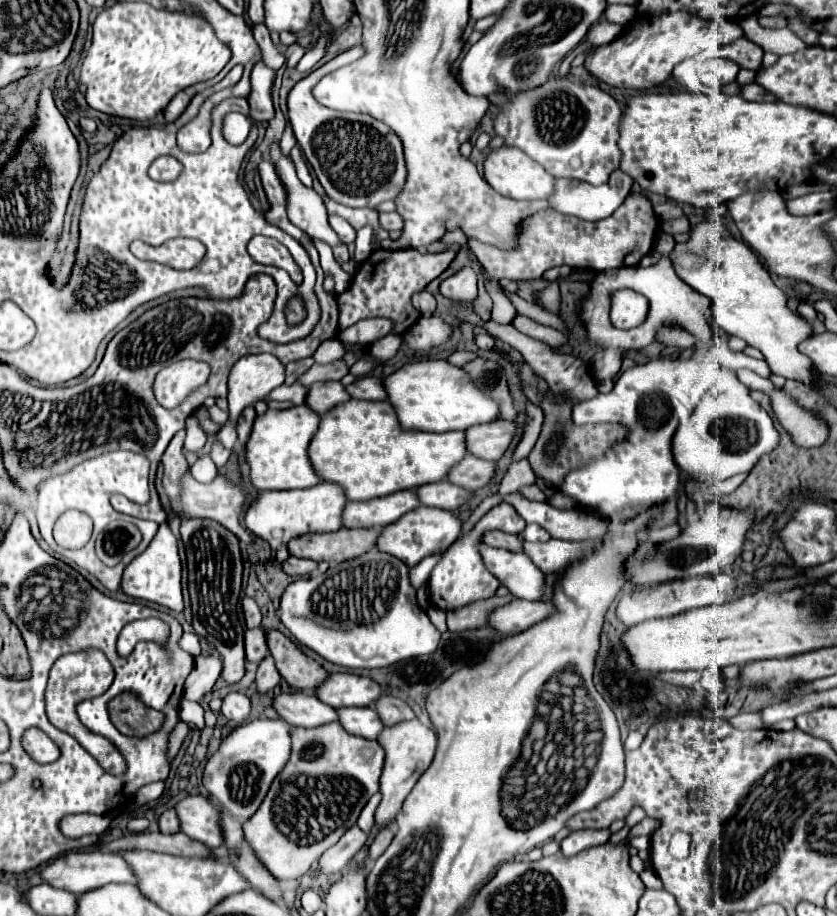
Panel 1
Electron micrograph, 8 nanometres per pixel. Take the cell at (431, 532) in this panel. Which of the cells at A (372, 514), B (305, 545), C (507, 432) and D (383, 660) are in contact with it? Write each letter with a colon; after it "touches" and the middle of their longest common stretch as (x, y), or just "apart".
A: touches (400, 517)
B: touches (378, 538)
C: apart
D: touches (394, 557)

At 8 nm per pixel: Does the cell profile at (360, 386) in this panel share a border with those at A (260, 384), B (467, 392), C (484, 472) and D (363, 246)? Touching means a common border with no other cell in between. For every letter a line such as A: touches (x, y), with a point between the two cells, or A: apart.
A: apart
B: touches (385, 389)
C: apart
D: apart

